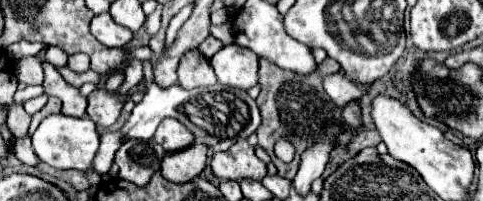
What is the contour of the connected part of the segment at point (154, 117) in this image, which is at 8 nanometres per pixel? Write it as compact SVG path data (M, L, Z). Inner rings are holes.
M150 64L144 66L144 78L148 82L148 92L144 94L144 98L134 106L130 118L126 120L126 124L116 130L116 132L108 132L100 138L100 148L96 152L94 158L94 170L98 174L106 174L114 162L114 154L120 148L120 144L124 140L130 138L138 138L138 140L150 140L158 128L158 124L164 118L176 118L178 122L182 122L194 136L196 140L204 142L206 146L214 148L214 150L226 150L230 148L236 140L244 140L250 134L256 132L256 128L260 126L260 112L256 102L238 88L226 88L222 84L214 84L214 86L206 86L206 88L194 88L194 90L184 90L182 86L172 86L172 88L158 88L154 84L154 80L150 80Z

